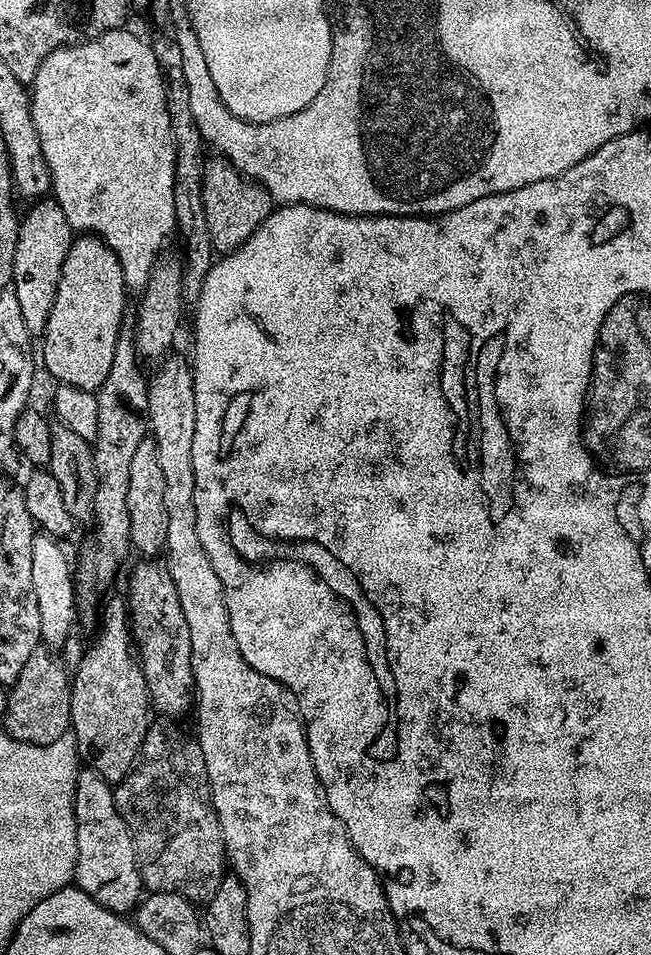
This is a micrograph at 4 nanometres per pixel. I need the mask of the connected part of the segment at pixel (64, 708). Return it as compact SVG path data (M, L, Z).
M44 646L36 648L34 654L26 658L26 666L22 666L16 681L7 689L8 709L4 712L2 728L18 742L27 744L58 742L58 738L62 738L62 734L66 734L72 726L70 672L47 651L51 652Z

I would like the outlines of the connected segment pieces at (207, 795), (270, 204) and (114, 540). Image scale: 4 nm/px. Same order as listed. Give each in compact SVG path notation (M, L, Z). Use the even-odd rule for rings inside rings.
M149 723L135 768L125 780L115 785L116 809L132 835L141 885L148 892L173 892L185 896L197 906L207 906L218 886L222 886L222 878L226 874L226 853L218 814L212 805L212 787L206 774L206 762L202 758L199 739L176 732L172 725L175 723L160 723L164 724Z
M212 158L204 165L204 185L202 186L202 206L206 210L206 226L210 230L210 242L217 253L227 254L242 246L258 230L258 226L274 211L274 201L265 188L240 175L233 164L223 158Z
M131 327L120 330L114 360L110 362L110 374L95 393L98 402L98 430L92 453L98 474L98 490L94 494L94 506L90 517L96 523L96 541L80 556L80 565L74 568L76 581L76 607L81 621L95 625L98 620L100 595L116 580L120 559L130 552L130 510L126 510L126 494L130 491L130 466L138 445L149 435L148 380L140 369L141 357L136 354L136 342Z

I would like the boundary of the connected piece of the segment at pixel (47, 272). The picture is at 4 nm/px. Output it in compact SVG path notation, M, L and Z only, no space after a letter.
M37 199L29 208L32 209L25 216L23 213L16 230L12 277L18 294L18 307L22 310L22 322L26 322L29 334L40 334L50 318L50 306L54 306L56 283L62 262L66 262L66 254L72 245L74 230L66 222L66 214L62 214L55 199Z

